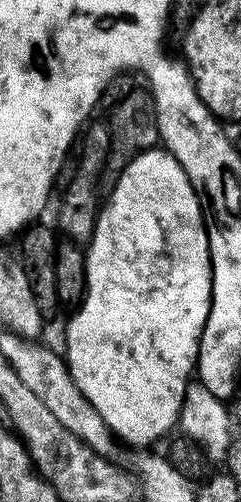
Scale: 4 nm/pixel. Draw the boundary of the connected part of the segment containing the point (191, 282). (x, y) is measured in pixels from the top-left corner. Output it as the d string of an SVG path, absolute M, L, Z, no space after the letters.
M165 150L142 152L121 169L119 176L122 177L119 178L118 185L115 186L114 193L110 196L110 201L107 204L105 201L104 207L98 213L94 237L84 252L86 291L81 303L77 305L78 313L66 324L64 359L79 390L86 395L88 402L92 402L92 406L100 414L100 418L104 418L111 433L121 443L123 440L126 444L138 444L134 446L150 446L153 445L150 444L153 440L160 439L170 427L174 428L179 423L187 385L191 383L196 372L204 333L207 330L207 321L210 318L211 301L214 299L210 247L208 246L206 221L196 190L188 178L188 174L184 174L180 162L176 162L176 158L169 152Z

